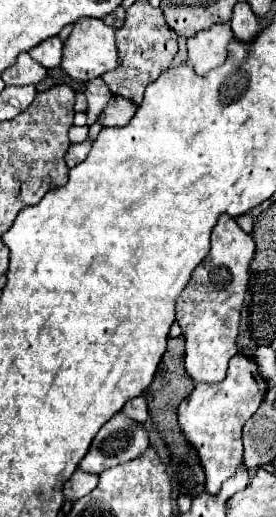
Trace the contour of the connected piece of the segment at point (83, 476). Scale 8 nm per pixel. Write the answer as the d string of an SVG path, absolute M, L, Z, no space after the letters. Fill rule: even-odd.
M75 470L73 476L67 480L67 484L63 486L63 494L67 500L77 500L85 494L89 494L91 490L95 490L99 482L99 474L91 474L91 472L83 472L83 470Z

